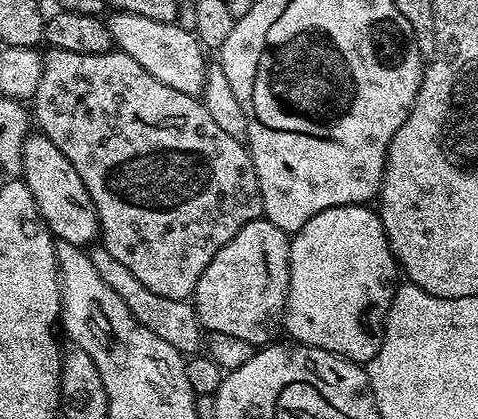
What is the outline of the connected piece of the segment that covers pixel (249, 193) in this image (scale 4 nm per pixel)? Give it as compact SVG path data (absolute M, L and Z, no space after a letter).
M49 48L44 51L41 63L43 76L39 80L39 88L35 96L31 99L31 114L35 119L36 129L47 135L51 144L55 144L55 148L59 148L59 152L63 152L63 156L71 160L71 168L79 172L79 180L83 180L83 188L87 188L97 209L97 219L101 225L100 245L104 246L111 256L115 256L119 264L124 264L131 271L131 276L135 276L135 280L140 280L147 288L151 288L151 292L156 292L158 296L167 296L171 300L192 299L195 288L199 284L199 276L203 276L215 252L219 252L219 248L223 248L223 244L227 244L227 240L231 240L231 236L235 236L239 228L262 217L261 189L248 145L242 139L223 132L223 128L219 128L219 124L211 120L211 112L207 112L200 97L175 92L175 88L167 88L167 84L155 80L151 72L139 68L139 64L131 60L131 56L121 53L116 48L108 50L105 54L63 52Z

